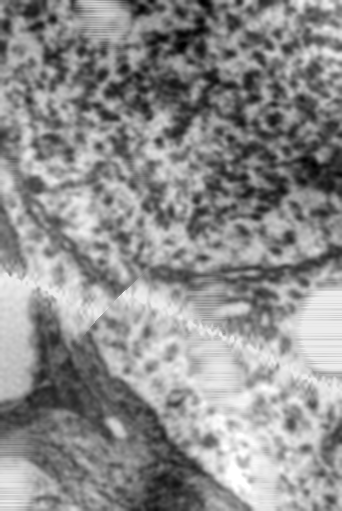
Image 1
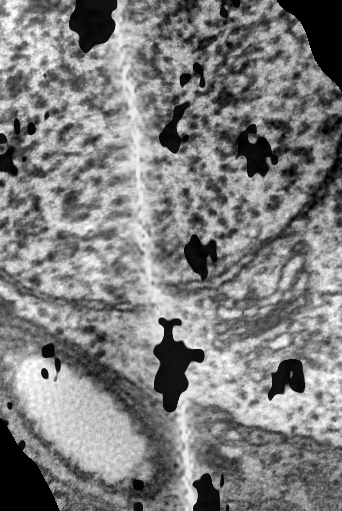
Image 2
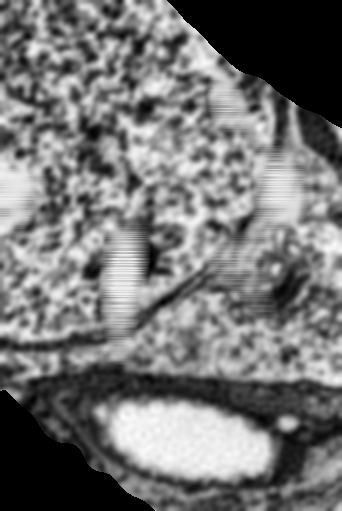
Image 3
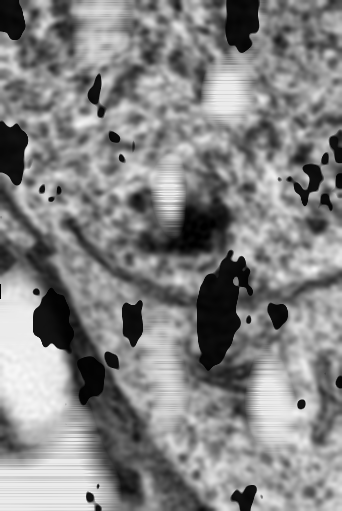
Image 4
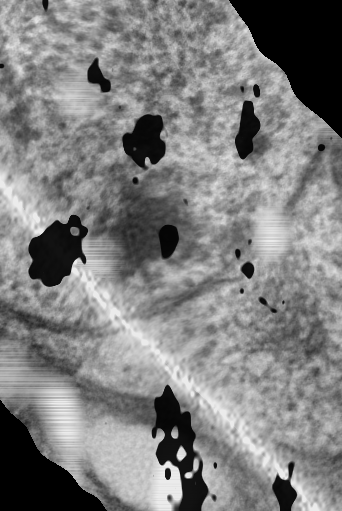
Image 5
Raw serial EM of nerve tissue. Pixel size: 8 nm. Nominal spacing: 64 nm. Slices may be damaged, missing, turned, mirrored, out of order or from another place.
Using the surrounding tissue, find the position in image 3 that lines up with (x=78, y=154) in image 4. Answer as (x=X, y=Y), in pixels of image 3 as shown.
(x=16, y=262)

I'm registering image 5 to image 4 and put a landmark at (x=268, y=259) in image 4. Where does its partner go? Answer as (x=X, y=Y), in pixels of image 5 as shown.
(x=241, y=206)

